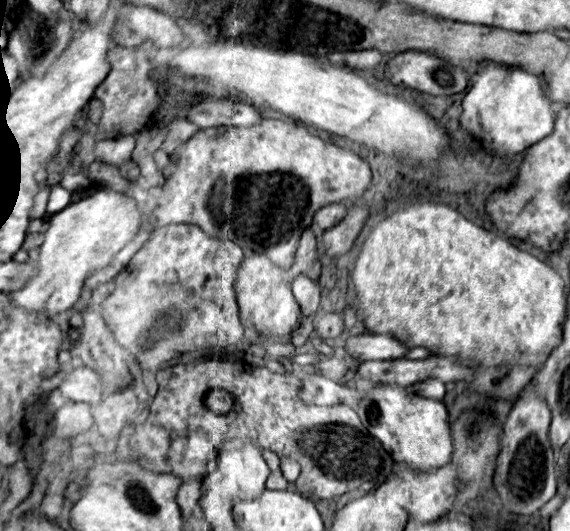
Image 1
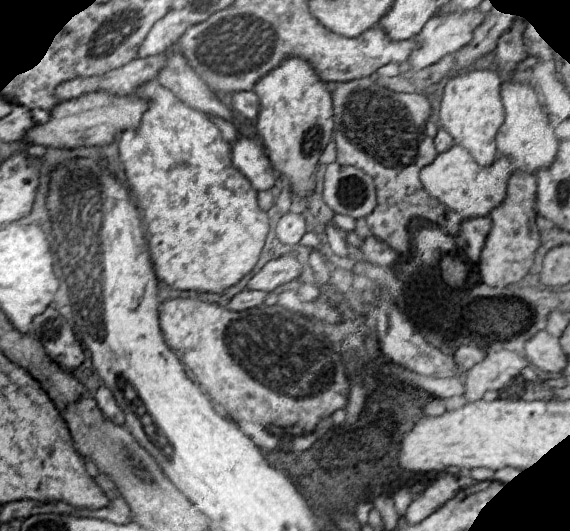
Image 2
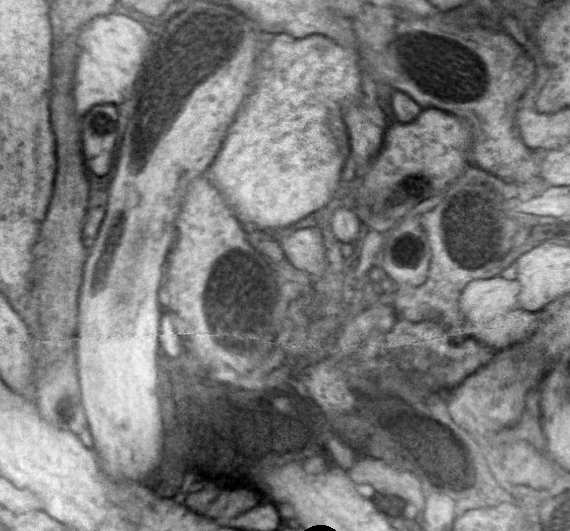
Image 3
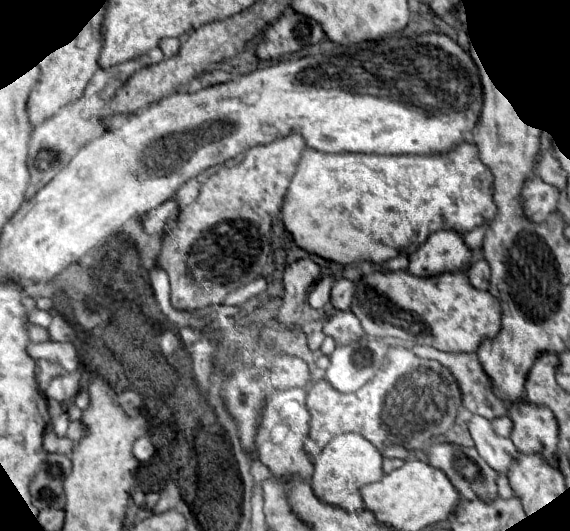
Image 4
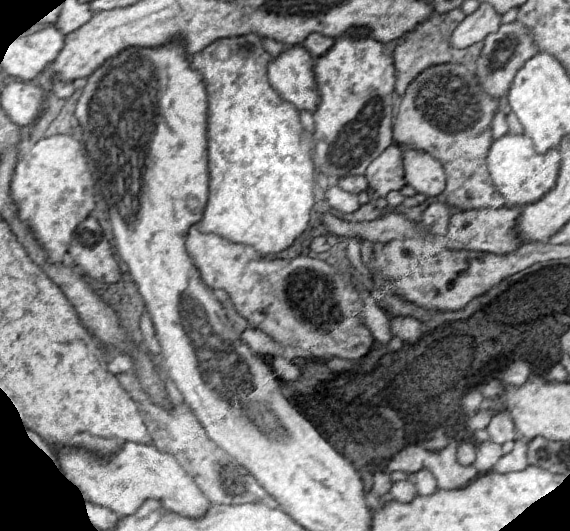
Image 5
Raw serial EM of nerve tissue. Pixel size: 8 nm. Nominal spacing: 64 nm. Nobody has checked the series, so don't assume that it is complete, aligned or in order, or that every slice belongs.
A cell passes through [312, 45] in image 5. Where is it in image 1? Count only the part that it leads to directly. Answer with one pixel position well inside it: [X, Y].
[430, 389]

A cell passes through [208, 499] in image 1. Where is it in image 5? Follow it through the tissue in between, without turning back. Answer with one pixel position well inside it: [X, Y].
[524, 177]

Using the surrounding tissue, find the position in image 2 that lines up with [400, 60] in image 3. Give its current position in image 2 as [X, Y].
[204, 72]

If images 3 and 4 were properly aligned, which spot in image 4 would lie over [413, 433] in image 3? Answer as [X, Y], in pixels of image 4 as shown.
[220, 461]

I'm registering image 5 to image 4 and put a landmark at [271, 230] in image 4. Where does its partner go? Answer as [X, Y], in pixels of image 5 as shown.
[289, 256]

